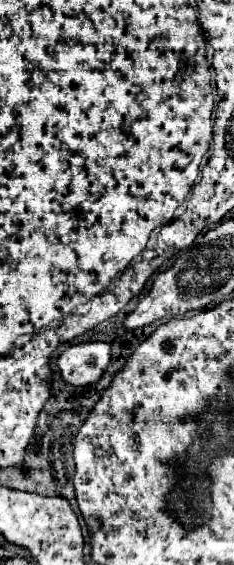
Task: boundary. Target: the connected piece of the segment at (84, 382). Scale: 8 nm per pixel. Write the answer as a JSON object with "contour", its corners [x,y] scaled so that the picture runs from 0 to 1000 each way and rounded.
{"contour":[[[359,605],[282,616],[248,634],[248,658],[308,683],[376,683],[436,669],[479,634],[470,605]]]}

